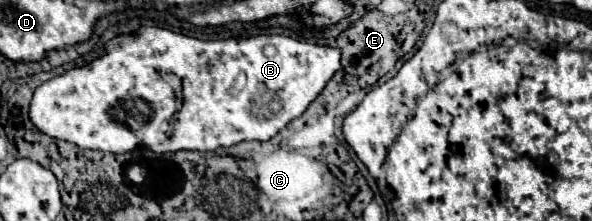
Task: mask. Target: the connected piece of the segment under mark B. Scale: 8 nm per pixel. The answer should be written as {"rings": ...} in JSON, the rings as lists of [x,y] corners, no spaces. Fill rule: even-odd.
{"rings":[[[139,26],[133,34],[121,34],[111,38],[105,44],[105,54],[99,56],[97,60],[83,64],[83,66],[75,66],[59,76],[53,76],[51,80],[43,82],[31,100],[31,122],[35,124],[37,130],[53,136],[53,138],[61,138],[67,142],[77,144],[79,148],[91,148],[91,150],[101,150],[101,152],[131,152],[139,146],[145,146],[153,152],[179,152],[179,150],[197,150],[197,152],[209,152],[215,150],[219,146],[233,146],[237,142],[243,140],[271,140],[281,128],[285,128],[293,118],[299,118],[307,106],[321,94],[321,90],[325,88],[325,84],[333,78],[333,74],[341,70],[341,48],[333,48],[333,46],[319,46],[319,44],[309,44],[309,42],[299,42],[295,38],[289,36],[249,36],[249,38],[239,38],[233,40],[229,38],[227,42],[221,40],[199,40],[199,38],[191,38],[185,34],[175,34],[171,30],[165,28],[157,28],[157,26]]]}

